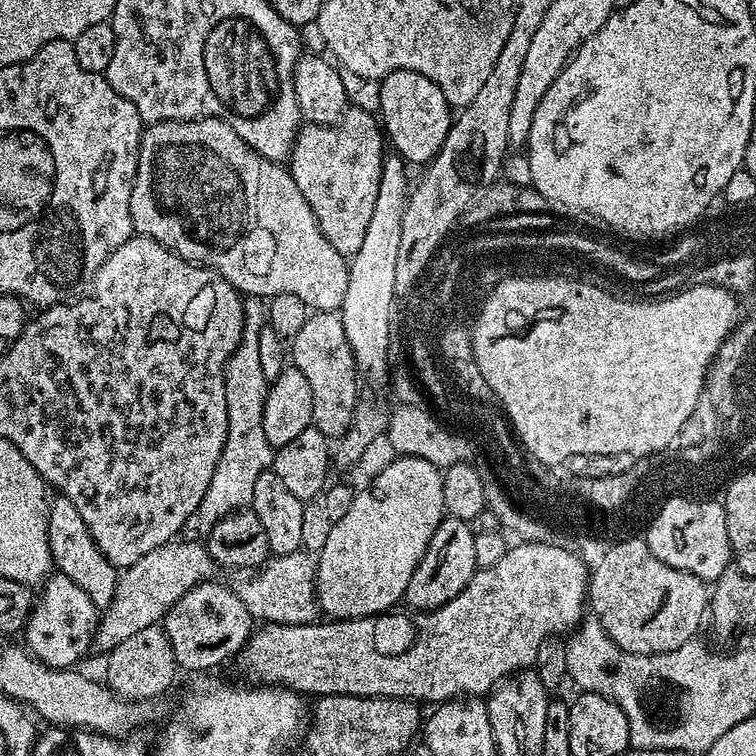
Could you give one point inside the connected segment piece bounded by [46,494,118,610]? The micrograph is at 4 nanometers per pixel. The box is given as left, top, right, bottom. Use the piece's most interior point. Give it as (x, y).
(75, 555)

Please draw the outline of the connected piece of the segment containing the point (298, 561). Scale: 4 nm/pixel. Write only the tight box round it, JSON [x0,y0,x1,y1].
[234,550,317,624]

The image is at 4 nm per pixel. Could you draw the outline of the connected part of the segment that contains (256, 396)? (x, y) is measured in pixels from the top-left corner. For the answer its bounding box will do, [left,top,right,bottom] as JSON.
[194,298,274,530]

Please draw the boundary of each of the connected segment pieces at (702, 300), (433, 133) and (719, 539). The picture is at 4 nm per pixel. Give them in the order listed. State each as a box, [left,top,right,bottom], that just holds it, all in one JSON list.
[[470,275,738,460],[379,70,454,165],[646,500,734,582]]

